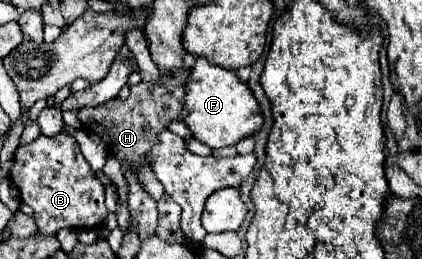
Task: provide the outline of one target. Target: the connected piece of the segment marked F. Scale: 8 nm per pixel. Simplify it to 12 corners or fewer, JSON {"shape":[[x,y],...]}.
{"shape":[[197,58],[183,122],[211,146],[263,126],[233,70]]}

